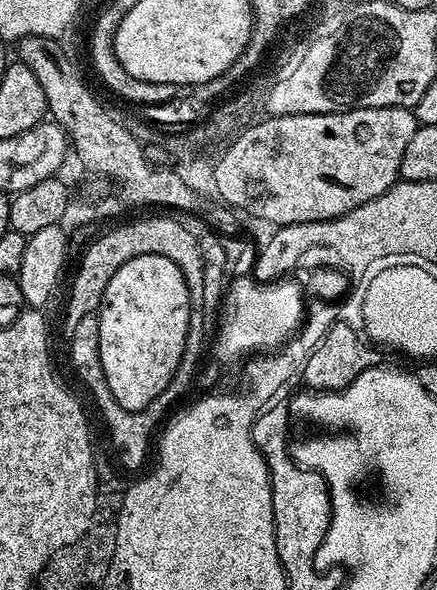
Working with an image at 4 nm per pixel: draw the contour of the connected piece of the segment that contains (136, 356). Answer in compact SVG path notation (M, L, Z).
M134 257L114 273L98 310L98 362L122 409L146 409L170 385L184 352L193 306L178 265L166 257Z

